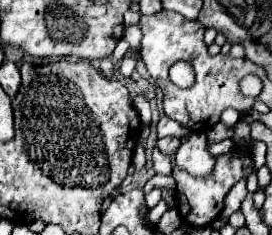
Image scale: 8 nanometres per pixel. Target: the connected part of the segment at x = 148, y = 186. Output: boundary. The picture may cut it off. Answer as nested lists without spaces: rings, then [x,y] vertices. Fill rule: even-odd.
[[[170,174],[168,176],[164,175],[154,175],[144,186],[143,191],[145,194],[149,193],[156,187],[175,187],[175,179],[173,179],[173,175]]]

